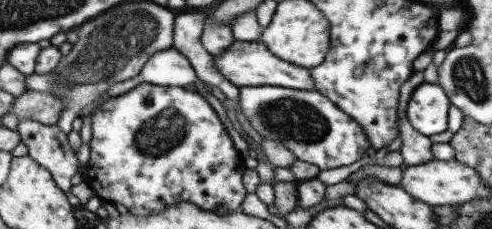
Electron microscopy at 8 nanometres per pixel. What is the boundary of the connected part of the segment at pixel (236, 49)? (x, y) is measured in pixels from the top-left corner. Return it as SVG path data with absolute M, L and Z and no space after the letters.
M235 40L222 55L213 57L214 66L220 70L224 78L240 87L290 87L295 90L314 91L314 78L310 75L310 68L300 67L298 64L286 63L274 57L262 43L246 43Z

